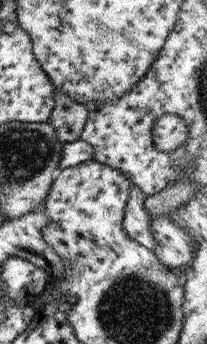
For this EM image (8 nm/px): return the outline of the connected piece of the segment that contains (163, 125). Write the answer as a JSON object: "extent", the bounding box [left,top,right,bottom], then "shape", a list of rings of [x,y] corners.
{"extent":[151,114,189,152],"shape":[[[165,114],[155,122],[151,134],[157,150],[172,152],[188,140],[189,128],[181,116]]]}

